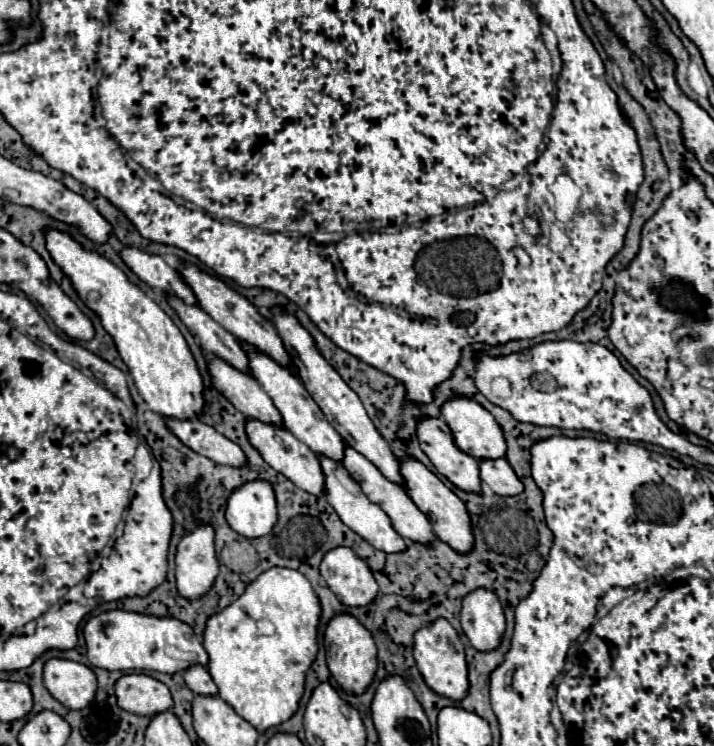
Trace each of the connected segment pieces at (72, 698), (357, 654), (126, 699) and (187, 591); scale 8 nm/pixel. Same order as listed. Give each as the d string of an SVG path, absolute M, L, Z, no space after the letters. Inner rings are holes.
M50 659L44 665L44 685L66 709L84 709L96 695L92 669L68 659Z
M336 615L326 629L326 645L336 647L336 651L326 651L326 657L328 657L328 669L336 679L336 683L342 687L342 691L350 695L364 693L372 685L378 669L376 645L370 631L362 623L358 623L352 615Z
M130 673L120 677L116 683L116 697L122 709L146 717L168 711L174 705L168 687L144 673Z
M196 521L192 533L188 533L180 541L176 551L176 589L180 597L188 597L192 601L192 597L202 597L204 593L208 593L208 589L212 589L212 581L218 575L218 567L220 563L214 551L214 529Z

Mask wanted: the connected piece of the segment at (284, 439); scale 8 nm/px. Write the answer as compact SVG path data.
M248 419L246 433L248 433L250 443L260 451L260 455L264 457L264 461L272 469L276 469L278 473L282 473L284 477L288 477L294 485L298 485L306 493L312 493L316 497L324 495L324 473L320 469L320 459L304 443L300 443L288 429L276 429L270 423Z

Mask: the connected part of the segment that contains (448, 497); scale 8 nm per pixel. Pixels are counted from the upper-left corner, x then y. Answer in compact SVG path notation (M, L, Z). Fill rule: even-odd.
M406 457L406 459L402 459L400 471L402 471L402 477L406 479L406 485L404 485L406 493L416 503L416 507L428 517L438 539L448 543L452 549L456 549L456 553L468 553L468 549L472 549L472 545L474 545L474 533L472 533L472 521L468 517L466 505L420 461Z

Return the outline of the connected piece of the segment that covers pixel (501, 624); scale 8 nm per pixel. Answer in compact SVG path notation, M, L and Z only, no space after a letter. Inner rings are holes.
M476 589L464 597L460 623L470 645L480 651L496 649L506 629L502 605L488 589Z

